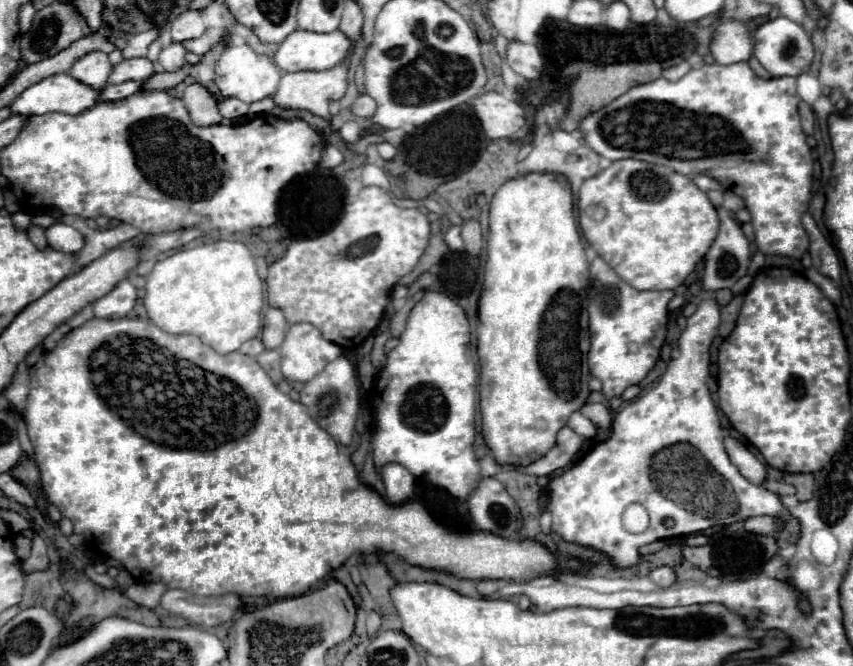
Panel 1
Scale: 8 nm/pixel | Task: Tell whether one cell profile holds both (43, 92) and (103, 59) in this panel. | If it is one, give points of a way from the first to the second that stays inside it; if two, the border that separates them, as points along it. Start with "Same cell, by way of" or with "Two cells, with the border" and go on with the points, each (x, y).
Two cells, with the border (69, 73), (71, 74), (71, 76), (73, 76), (73, 78), (79, 80), (79, 82), (83, 82), (83, 84), (88, 84), (93, 88), (100, 89)

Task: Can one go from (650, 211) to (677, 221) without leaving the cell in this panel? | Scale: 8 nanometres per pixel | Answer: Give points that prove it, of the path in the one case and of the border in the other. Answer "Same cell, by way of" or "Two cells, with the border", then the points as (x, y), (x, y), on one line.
Same cell, by way of (661, 218)

